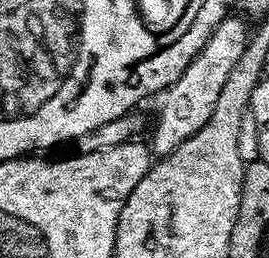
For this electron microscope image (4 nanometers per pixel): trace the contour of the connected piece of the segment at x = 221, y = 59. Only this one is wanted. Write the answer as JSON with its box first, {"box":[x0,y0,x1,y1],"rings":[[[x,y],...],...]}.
{"box":[149,17,249,156],"rings":[[[228,17],[219,22],[185,73],[181,73],[181,77],[177,77],[175,84],[167,88],[162,96],[164,99],[159,107],[159,121],[156,125],[154,122],[149,138],[149,146],[156,156],[173,153],[177,145],[189,141],[189,137],[193,137],[193,133],[197,133],[197,129],[201,129],[201,125],[213,117],[213,105],[217,105],[217,97],[221,97],[221,85],[225,85],[233,65],[237,65],[237,61],[241,61],[241,53],[245,53],[249,23],[246,18],[238,18]]]}

